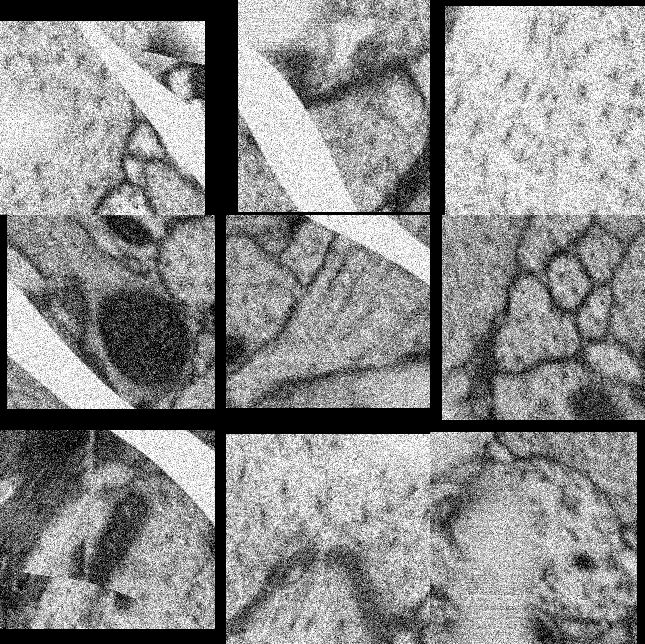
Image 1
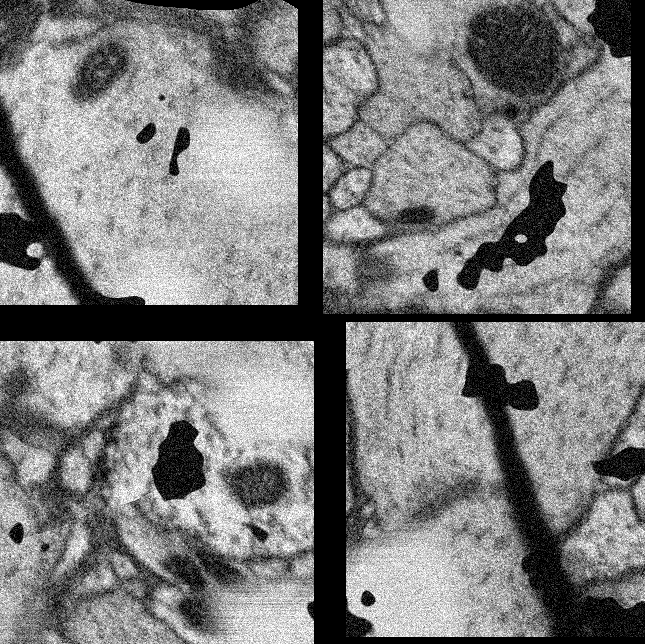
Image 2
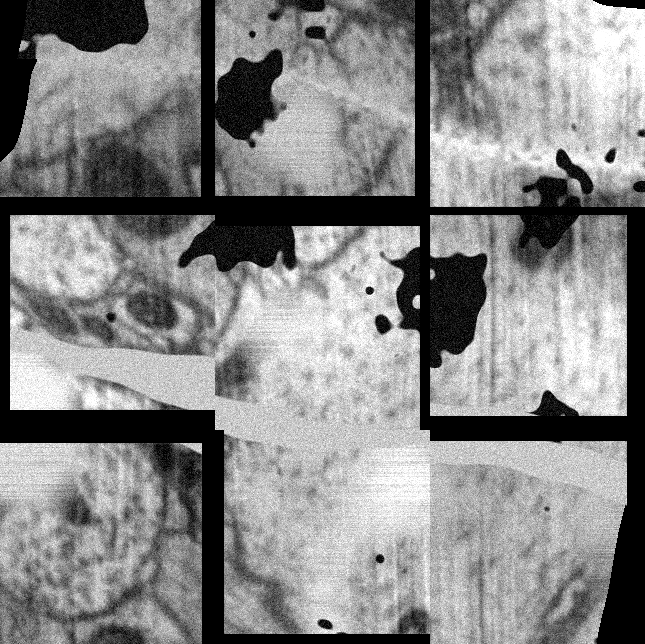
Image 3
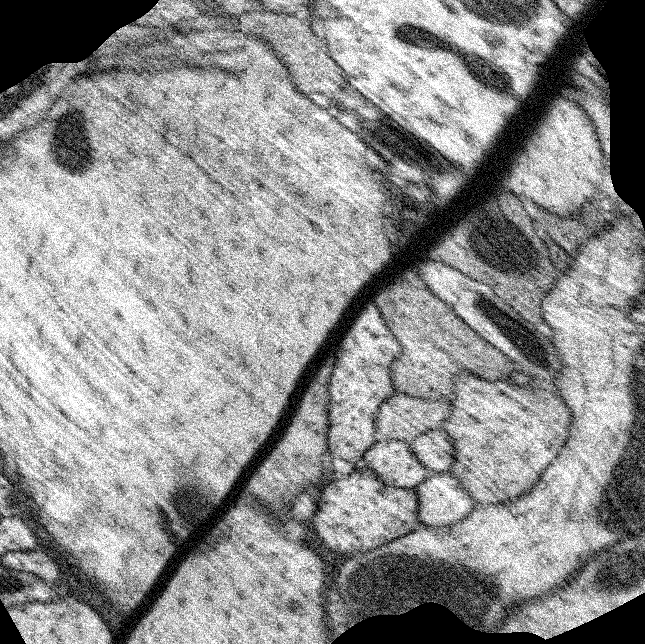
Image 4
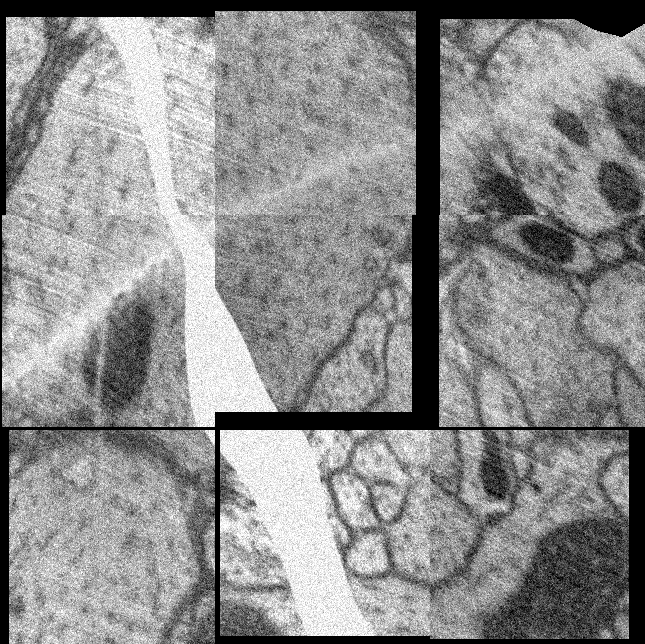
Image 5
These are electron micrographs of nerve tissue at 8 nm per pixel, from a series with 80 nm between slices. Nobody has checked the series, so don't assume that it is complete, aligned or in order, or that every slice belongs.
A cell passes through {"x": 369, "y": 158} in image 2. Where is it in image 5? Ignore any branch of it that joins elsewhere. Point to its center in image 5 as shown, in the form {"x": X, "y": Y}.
{"x": 374, "y": 460}

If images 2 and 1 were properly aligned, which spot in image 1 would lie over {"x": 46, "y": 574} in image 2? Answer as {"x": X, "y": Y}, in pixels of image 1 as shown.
{"x": 165, "y": 41}

